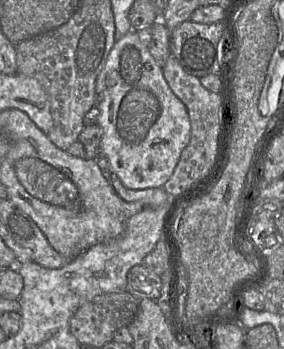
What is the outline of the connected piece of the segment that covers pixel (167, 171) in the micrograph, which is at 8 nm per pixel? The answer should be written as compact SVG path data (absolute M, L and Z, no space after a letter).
M131 30L121 39L115 41L106 63L96 79L96 105L94 107L97 107L100 111L97 123L101 128L100 154L107 158L111 171L118 176L123 185L133 190L163 187L172 176L182 151L190 142L191 122L185 105L175 96L165 80L162 67L157 64L149 48L140 41L135 30Z

